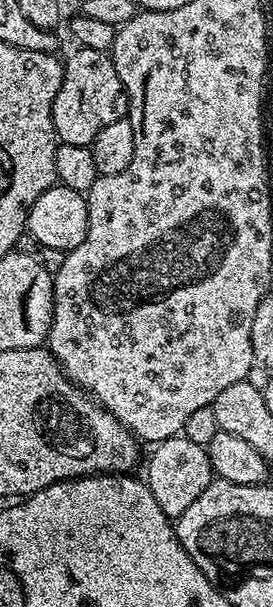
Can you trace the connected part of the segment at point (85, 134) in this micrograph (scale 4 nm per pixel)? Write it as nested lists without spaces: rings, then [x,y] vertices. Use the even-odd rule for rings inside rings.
[[[81,47],[75,51],[69,60],[63,61],[62,86],[58,86],[58,98],[54,98],[52,121],[59,143],[91,146],[105,126],[121,119],[122,110],[128,107],[128,97],[108,52]]]

